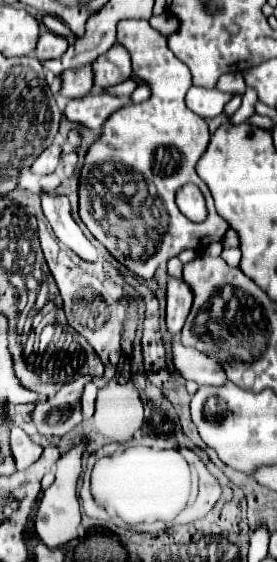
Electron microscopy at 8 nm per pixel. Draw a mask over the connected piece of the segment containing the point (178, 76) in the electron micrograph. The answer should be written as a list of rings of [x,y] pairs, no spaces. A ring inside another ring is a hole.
[[[122,20],[118,24],[118,44],[122,44],[130,52],[132,72],[134,72],[136,78],[140,78],[144,84],[148,84],[152,96],[142,104],[128,104],[124,108],[118,108],[104,122],[102,136],[88,148],[86,158],[84,158],[82,184],[80,184],[80,190],[78,190],[78,214],[80,214],[82,222],[86,224],[86,228],[92,232],[92,236],[98,242],[102,242],[108,248],[108,252],[120,264],[124,264],[130,272],[134,272],[142,280],[150,280],[154,276],[156,268],[160,266],[160,262],[178,256],[186,248],[198,250],[204,238],[208,238],[210,242],[222,240],[224,232],[228,230],[228,224],[224,224],[224,220],[216,214],[210,190],[198,178],[198,174],[194,170],[194,164],[198,162],[198,158],[204,154],[204,150],[208,146],[210,132],[208,132],[206,120],[200,118],[198,114],[194,114],[184,102],[186,92],[192,86],[192,76],[188,72],[188,66],[184,62],[180,62],[168,50],[166,36],[160,34],[158,30],[154,30],[148,24],[148,20]],[[108,160],[122,162],[122,164],[130,166],[134,172],[142,174],[146,180],[152,180],[158,186],[158,198],[166,206],[166,214],[168,214],[166,232],[162,234],[154,256],[150,256],[146,260],[128,258],[118,246],[118,236],[110,234],[108,228],[104,228],[104,224],[100,222],[100,214],[92,212],[94,210],[94,198],[88,190],[88,182],[94,182],[92,170],[96,166],[108,162]],[[184,184],[196,184],[200,188],[200,192],[204,194],[204,198],[208,200],[208,218],[200,224],[188,220],[176,206],[176,192]]]

